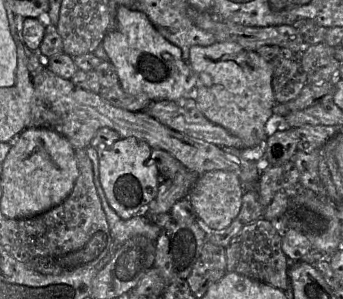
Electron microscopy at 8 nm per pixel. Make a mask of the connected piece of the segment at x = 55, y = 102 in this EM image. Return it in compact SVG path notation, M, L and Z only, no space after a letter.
M47 66L32 77L34 95L28 128L51 129L63 135L76 149L87 148L95 133L103 127L118 132L121 138L136 138L145 141L152 149L162 149L177 159L183 167L198 175L212 170L235 173L244 190L255 188L259 180L261 165L238 160L227 154L223 148L177 132L153 118L146 110L131 112L117 108L98 93L76 86L70 79L54 74Z

